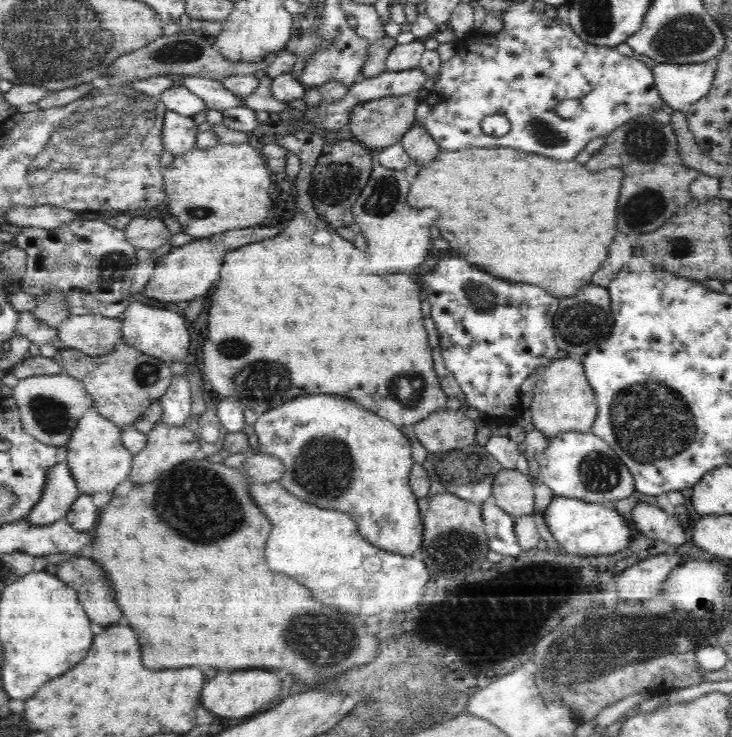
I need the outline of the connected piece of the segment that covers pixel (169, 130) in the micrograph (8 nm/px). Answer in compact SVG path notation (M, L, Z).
M167 110L165 112L165 126L162 132L164 150L174 156L189 152L196 143L198 125L192 116L184 116Z

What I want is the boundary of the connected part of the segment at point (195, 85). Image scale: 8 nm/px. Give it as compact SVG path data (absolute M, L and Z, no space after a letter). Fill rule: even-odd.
M181 75L180 86L202 98L208 110L226 110L241 105L244 96L234 94L224 88L222 80L205 79L202 77Z

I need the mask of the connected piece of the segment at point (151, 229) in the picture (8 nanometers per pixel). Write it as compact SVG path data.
M134 216L124 230L129 243L133 247L137 249L145 248L153 252L168 243L171 238L170 230L166 227L164 221L159 218Z

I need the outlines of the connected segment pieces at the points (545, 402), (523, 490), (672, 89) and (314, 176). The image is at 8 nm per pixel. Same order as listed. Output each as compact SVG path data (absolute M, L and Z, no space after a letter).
M567 356L552 361L537 380L533 394L534 399L529 406L532 423L546 438L568 431L590 432L597 417L597 400L586 378L582 360Z
M501 469L493 480L495 503L514 519L532 514L535 506L532 480L518 470Z
M657 63L653 69L655 87L665 104L673 110L706 96L714 84L716 66L708 63Z
M343 140L332 146L330 154L317 159L317 164L311 172L311 184L308 188L308 196L316 214L322 220L326 220L328 226L333 229L353 226L355 220L352 213L353 204L361 196L362 190L369 182L373 171L374 161L370 152L363 144Z

